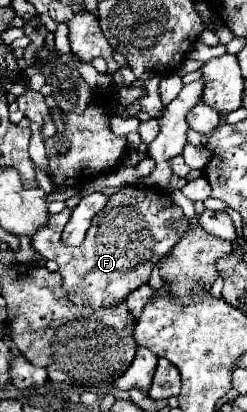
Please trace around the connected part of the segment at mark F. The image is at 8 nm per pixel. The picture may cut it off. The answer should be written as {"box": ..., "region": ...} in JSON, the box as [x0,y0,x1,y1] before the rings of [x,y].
{"box":[31,185,187,309],"region":[[[125,185],[119,195],[111,195],[109,203],[103,207],[103,239],[99,233],[89,233],[87,241],[79,247],[63,245],[61,231],[69,221],[69,215],[69,209],[51,215],[49,223],[33,235],[31,245],[45,259],[53,259],[59,265],[67,299],[75,305],[87,305],[93,309],[119,305],[129,293],[133,293],[133,289],[145,285],[153,267],[173,249],[171,237],[173,243],[177,243],[187,227],[181,207],[173,203],[169,193],[157,193],[157,189],[141,189],[133,185]]]}

